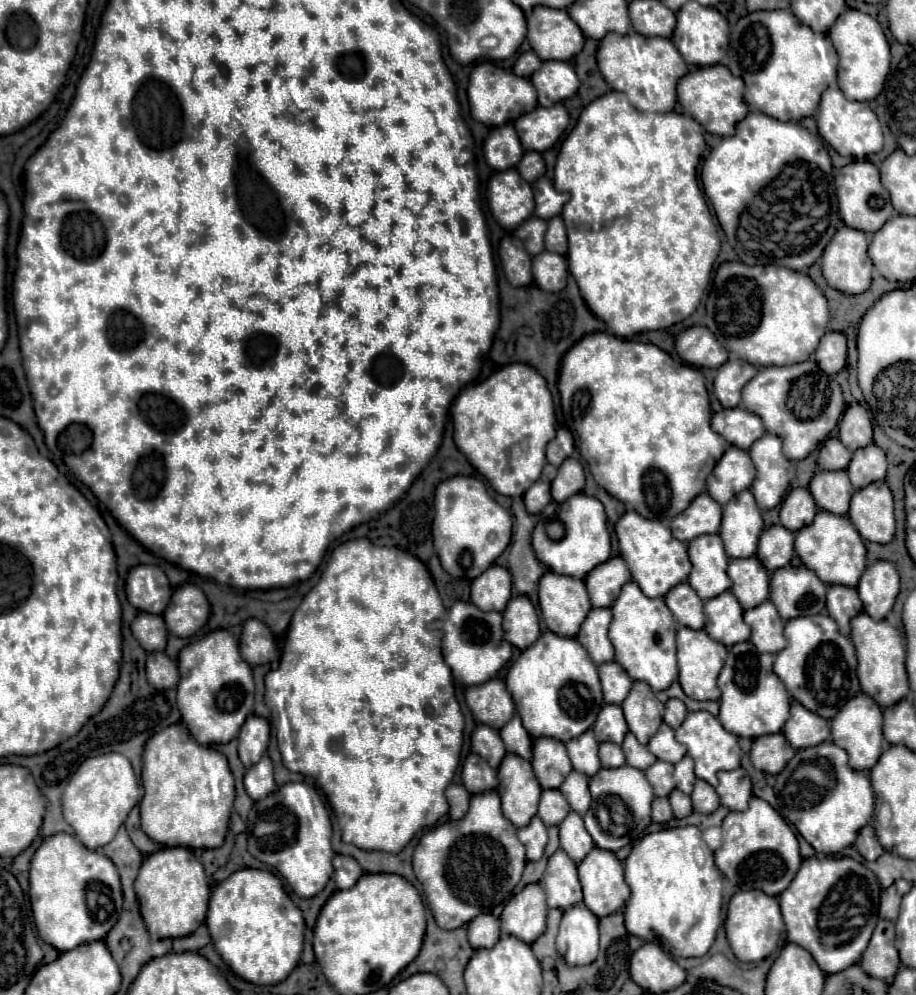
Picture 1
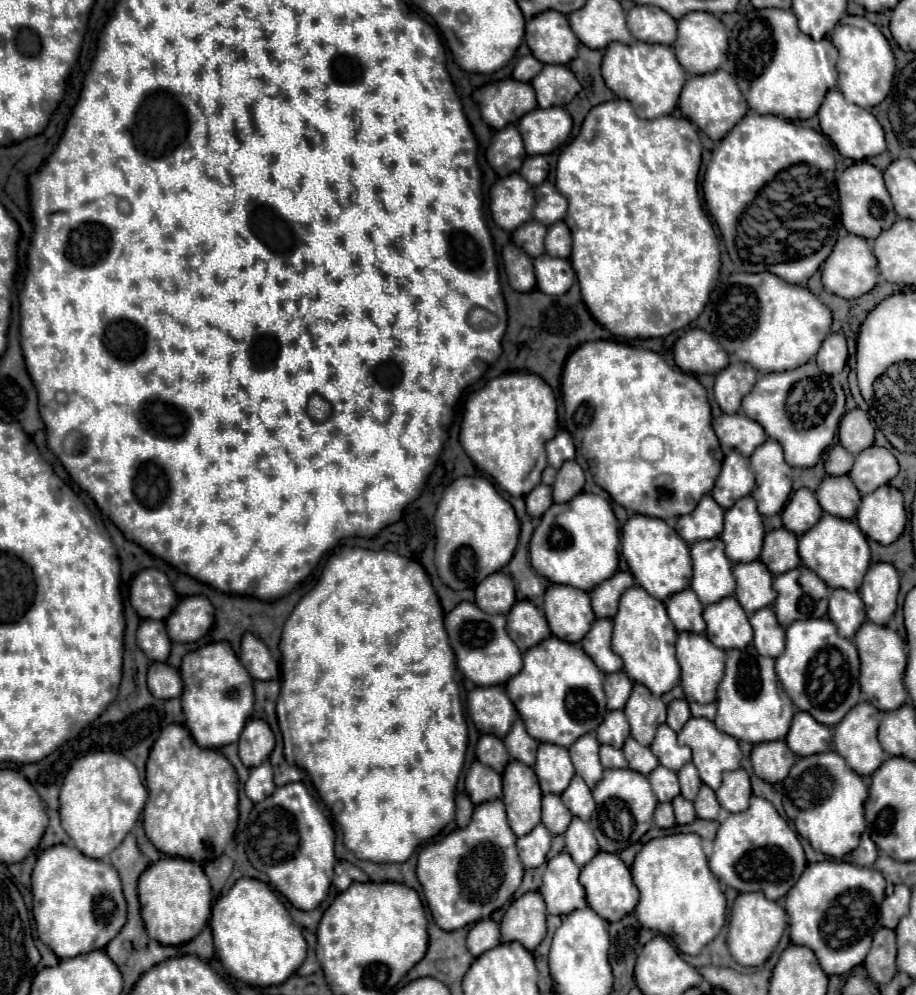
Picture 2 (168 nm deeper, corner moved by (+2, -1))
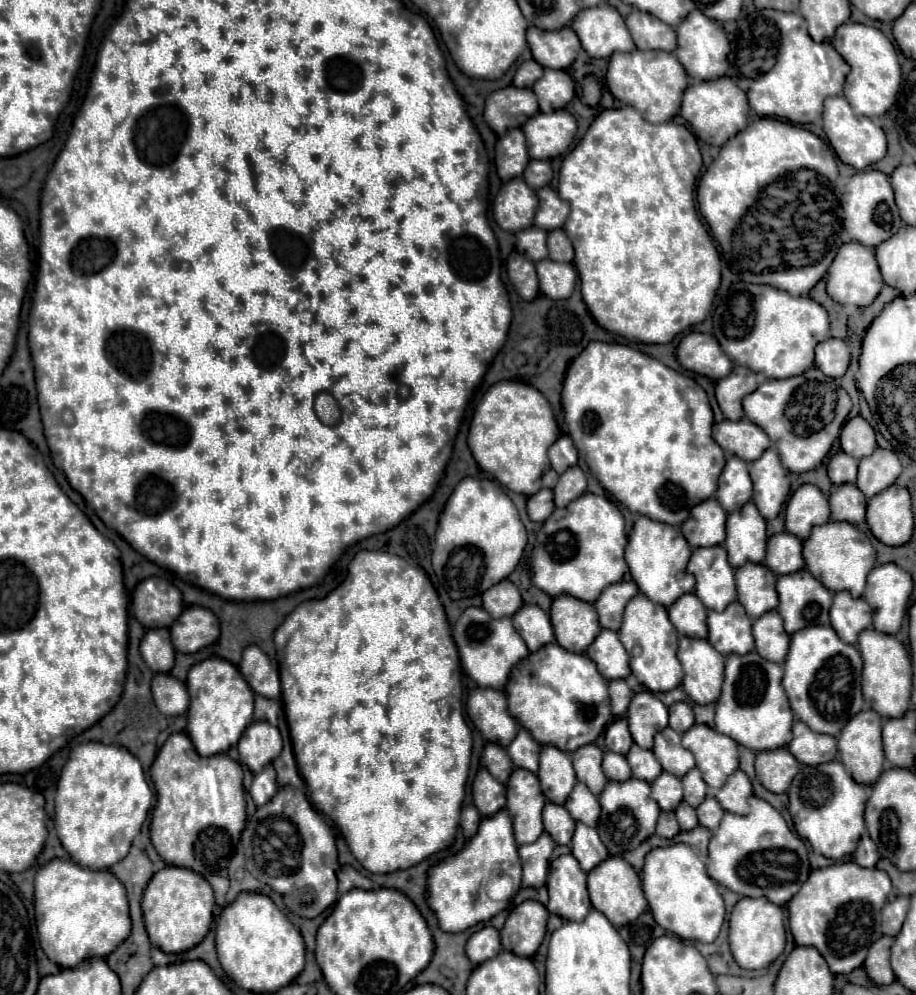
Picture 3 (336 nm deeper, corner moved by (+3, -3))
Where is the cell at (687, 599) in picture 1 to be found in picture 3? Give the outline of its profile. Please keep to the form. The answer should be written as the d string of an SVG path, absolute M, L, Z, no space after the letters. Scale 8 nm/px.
M685 594L675 602L675 606L669 608L669 618L675 624L675 628L691 638L707 638L707 608L695 598L695 594Z

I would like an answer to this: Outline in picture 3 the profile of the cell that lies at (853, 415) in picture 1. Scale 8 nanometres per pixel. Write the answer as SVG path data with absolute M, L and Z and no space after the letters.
M855 416L851 418L843 430L841 430L841 448L843 452L847 452L853 458L865 458L871 456L877 442L875 442L875 432L873 428L867 424L865 418Z

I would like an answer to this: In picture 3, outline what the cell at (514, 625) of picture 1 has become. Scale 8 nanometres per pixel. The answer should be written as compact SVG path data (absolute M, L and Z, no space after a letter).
M523 606L513 616L513 622L515 622L515 630L519 630L521 638L527 642L527 648L531 652L553 642L551 618L539 606Z

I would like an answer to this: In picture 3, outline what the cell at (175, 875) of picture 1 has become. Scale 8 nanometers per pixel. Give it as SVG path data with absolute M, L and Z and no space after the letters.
M165 866L151 878L143 894L143 918L149 940L167 954L191 950L209 932L213 922L213 906L213 888L201 874L179 866Z

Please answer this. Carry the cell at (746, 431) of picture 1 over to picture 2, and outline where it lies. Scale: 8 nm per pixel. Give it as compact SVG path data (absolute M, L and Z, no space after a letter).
M722 414L714 418L714 432L722 444L722 450L736 450L742 456L750 456L756 446L766 440L764 428L744 414Z

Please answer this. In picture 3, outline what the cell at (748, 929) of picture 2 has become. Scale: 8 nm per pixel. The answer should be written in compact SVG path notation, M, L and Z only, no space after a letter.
M741 898L729 920L729 944L735 962L745 970L759 970L777 960L785 950L783 910L767 898Z

